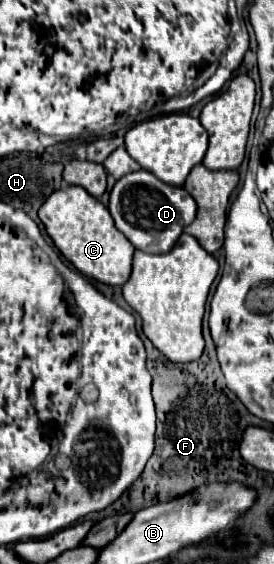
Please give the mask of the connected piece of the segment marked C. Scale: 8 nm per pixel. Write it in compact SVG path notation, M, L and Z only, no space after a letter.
M79 186L55 190L39 208L39 220L43 222L49 238L57 250L85 276L103 284L125 284L131 274L133 244L115 228L107 208L87 194Z

